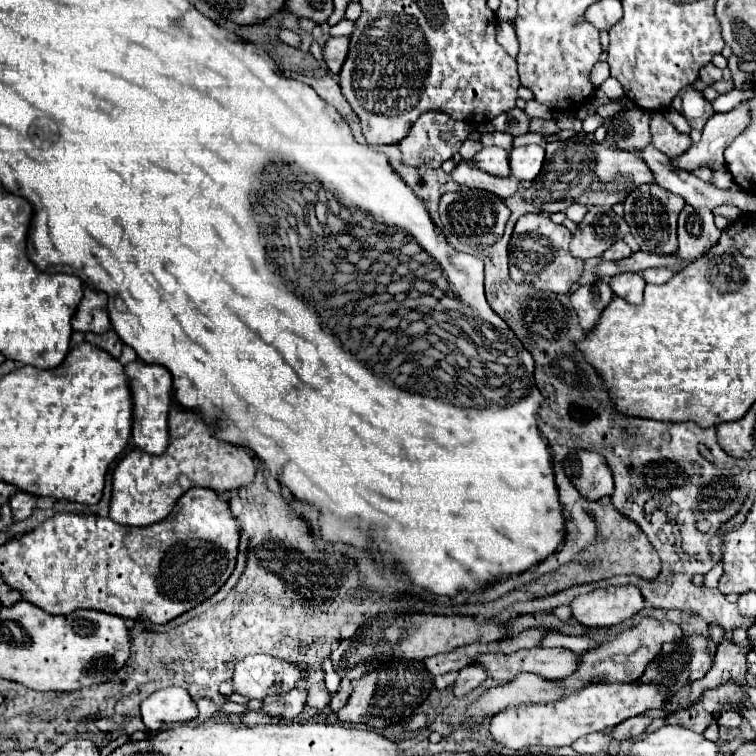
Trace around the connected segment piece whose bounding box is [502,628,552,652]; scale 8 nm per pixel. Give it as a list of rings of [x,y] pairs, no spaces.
[[[528,628],[522,630],[518,636],[512,636],[508,640],[502,640],[502,652],[516,652],[522,648],[534,648],[540,646],[540,640],[552,630],[540,630],[540,628]]]

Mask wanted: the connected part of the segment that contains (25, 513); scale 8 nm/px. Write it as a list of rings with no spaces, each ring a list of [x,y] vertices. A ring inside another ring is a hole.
[[[16,492],[16,494],[10,498],[10,508],[12,508],[12,514],[14,514],[14,520],[16,520],[16,522],[30,518],[34,506],[36,506],[36,502],[34,502],[34,496],[32,496],[32,494]]]

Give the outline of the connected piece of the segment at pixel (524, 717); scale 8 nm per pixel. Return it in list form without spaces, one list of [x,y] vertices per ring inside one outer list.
[[[598,682],[584,686],[582,690],[558,698],[558,702],[538,706],[510,706],[498,712],[490,724],[490,736],[498,744],[520,750],[526,746],[570,746],[580,736],[590,732],[602,732],[618,726],[630,716],[638,716],[650,708],[662,708],[668,702],[664,686],[642,684],[642,682]]]

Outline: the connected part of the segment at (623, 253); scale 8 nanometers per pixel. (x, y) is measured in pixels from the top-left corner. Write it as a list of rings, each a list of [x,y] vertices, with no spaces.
[[[622,240],[622,242],[616,242],[614,246],[610,246],[610,250],[606,250],[606,254],[602,254],[602,260],[622,260],[622,258],[628,258],[628,256],[632,256],[632,250]]]

